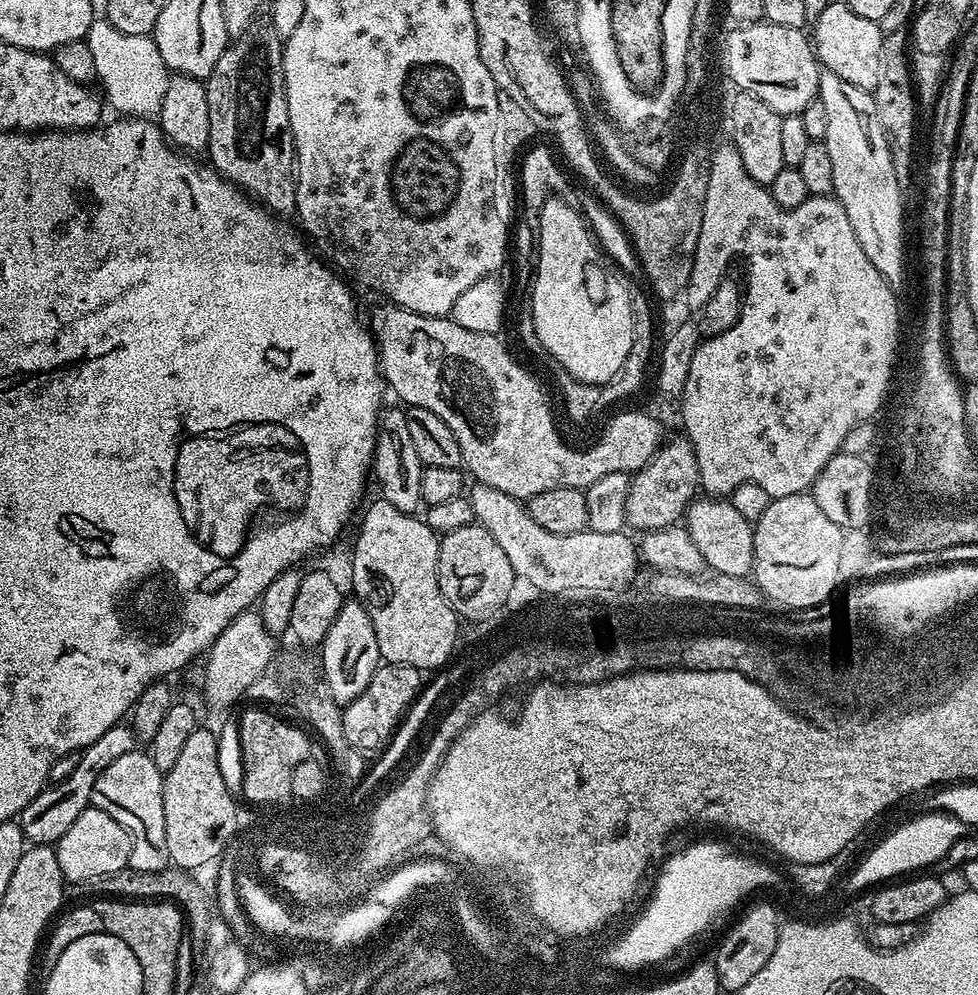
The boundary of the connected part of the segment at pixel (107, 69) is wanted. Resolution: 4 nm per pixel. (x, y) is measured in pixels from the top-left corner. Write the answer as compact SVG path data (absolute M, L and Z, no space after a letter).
M96 18L86 41L94 58L95 79L100 82L103 99L110 105L111 111L113 108L124 118L148 118L159 113L170 73L151 36L122 34L122 30L114 30L114 26L110 26L108 19Z

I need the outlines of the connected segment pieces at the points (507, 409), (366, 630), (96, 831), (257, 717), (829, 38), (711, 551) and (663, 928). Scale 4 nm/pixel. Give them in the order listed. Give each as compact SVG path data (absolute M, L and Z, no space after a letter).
M384 306L388 308L380 308L372 316L372 324L370 320L370 331L372 339L376 342L376 354L380 362L380 374L385 385L392 387L392 392L405 405L421 408L422 410L430 410L434 414L438 414L438 418L442 418L442 422L446 422L446 426L450 426L451 433L458 442L460 447L460 458L463 467L470 473L473 481L492 486L494 490L500 490L502 494L510 495L522 502L529 502L543 491L554 490L555 488L578 488L586 490L594 482L598 482L598 478L603 478L606 474L618 474L619 472L627 472L635 474L641 468L647 466L652 457L661 448L662 437L660 438L661 422L647 418L646 414L639 410L633 412L620 412L608 425L604 428L604 433L600 436L600 441L593 446L589 452L579 452L578 447L571 444L562 446L556 438L556 433L552 430L552 423L548 418L547 408L544 405L544 399L541 399L543 391L542 384L535 380L514 357L508 353L508 348L499 339L496 334L478 334L474 330L466 330L466 326L458 326L458 322L448 316L423 316L422 314L414 314L405 308L395 306Z
M345 599L318 655L324 666L324 677L330 686L334 702L338 702L341 706L354 702L354 698L358 698L358 694L362 694L362 690L370 686L370 678L374 678L376 669L380 667L382 661L378 650L378 638L374 634L374 622L370 622L370 614L359 600Z
M89 806L71 823L70 828L62 834L54 844L58 854L58 866L62 866L62 874L68 884L90 882L94 878L109 876L128 868L128 859L132 843L130 834L106 810L98 810Z
M248 707L252 708L246 709L238 716L242 766L244 767L242 796L243 799L248 799L249 805L256 806L260 800L268 803L269 800L280 800L280 796L288 796L288 776L294 774L298 762L309 759L309 733L303 727L300 729L295 728L292 724L287 724L282 717L275 716L275 714L280 714L267 707Z
M830 2L814 21L814 28L816 33L811 33L810 39L821 69L838 74L838 78L846 78L850 86L858 86L871 93L874 86L878 86L878 58L882 54L885 38L879 23L870 18L862 18L862 14L854 14L847 2Z
M696 498L688 505L686 527L694 546L702 553L705 565L713 573L748 576L754 562L753 521L742 518L738 510L724 498Z
M698 842L670 857L662 866L652 898L628 933L609 950L616 968L636 972L658 964L702 933L742 898L776 882L775 867L738 854L718 842Z

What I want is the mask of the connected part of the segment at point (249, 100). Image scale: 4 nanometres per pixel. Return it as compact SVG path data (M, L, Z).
M271 26L253 27L229 43L227 50L218 58L214 70L206 81L210 106L210 138L206 149L211 167L229 184L236 185L257 204L263 204L269 212L280 218L292 216L296 210L296 147L290 130L290 114L286 110L284 93L284 50L281 37Z

